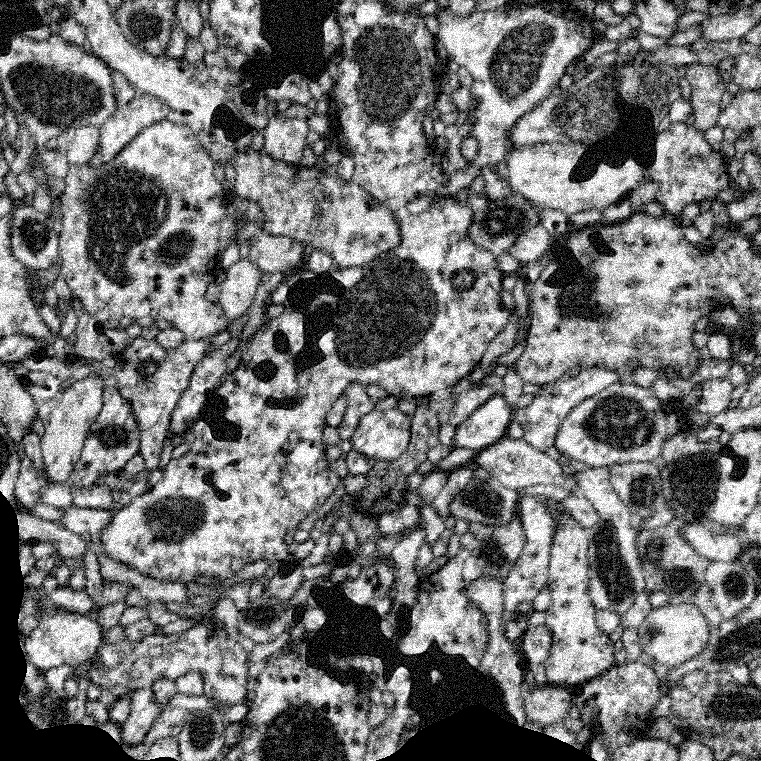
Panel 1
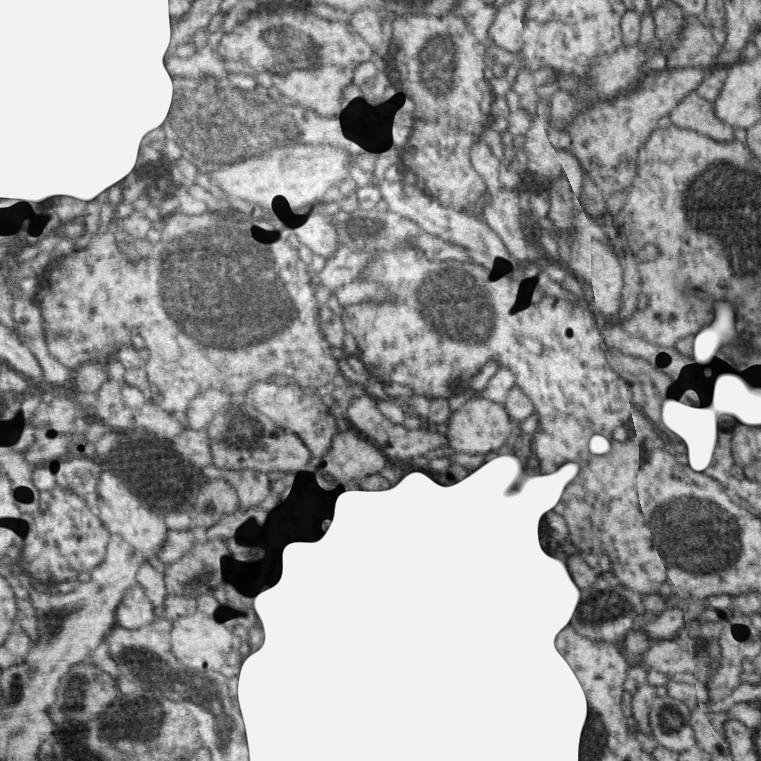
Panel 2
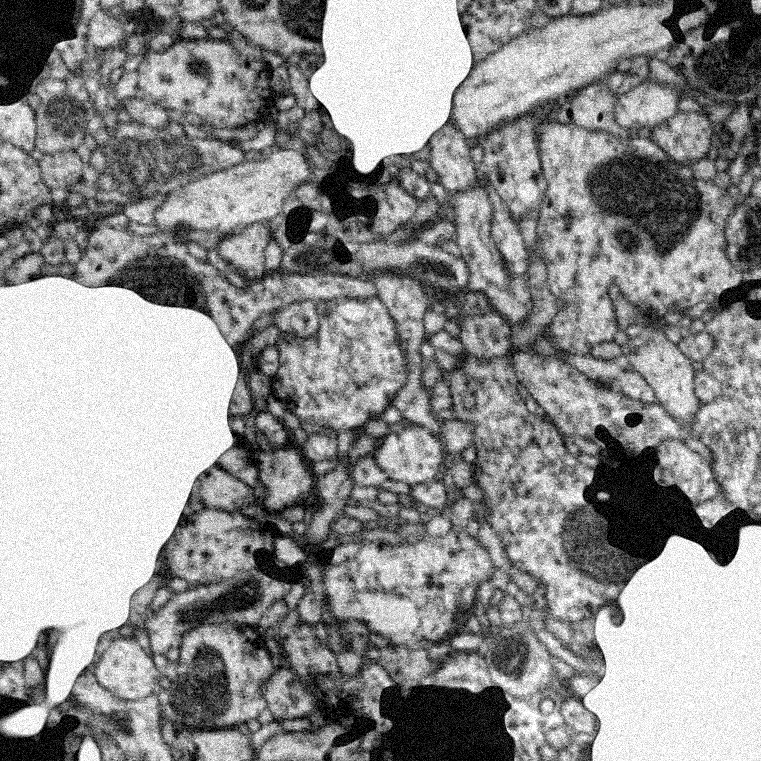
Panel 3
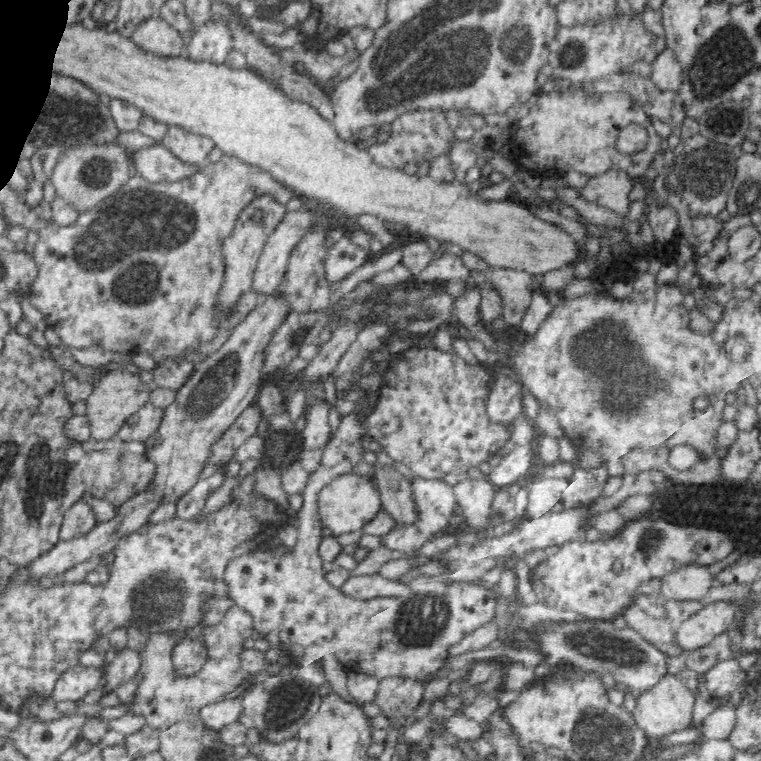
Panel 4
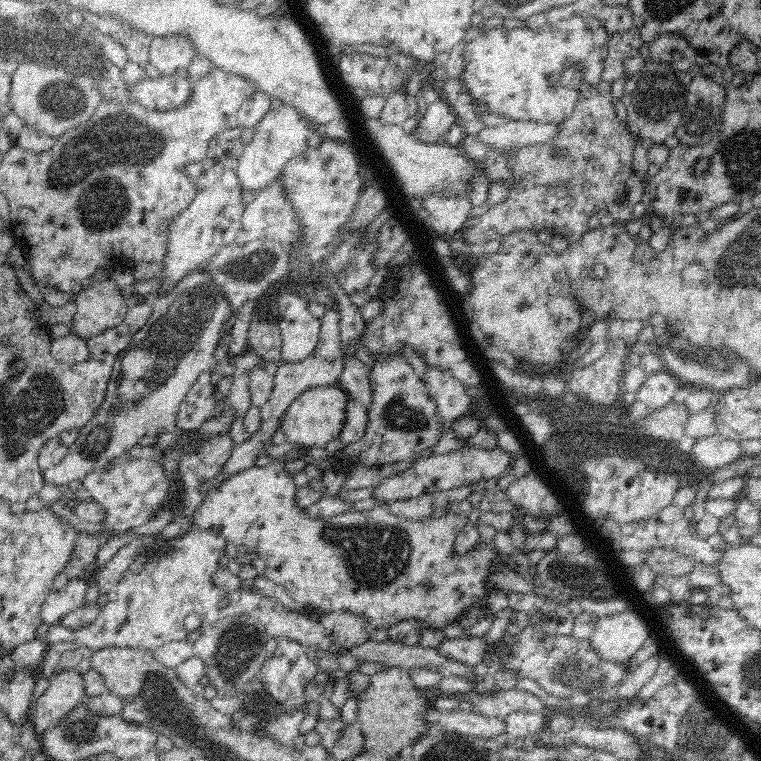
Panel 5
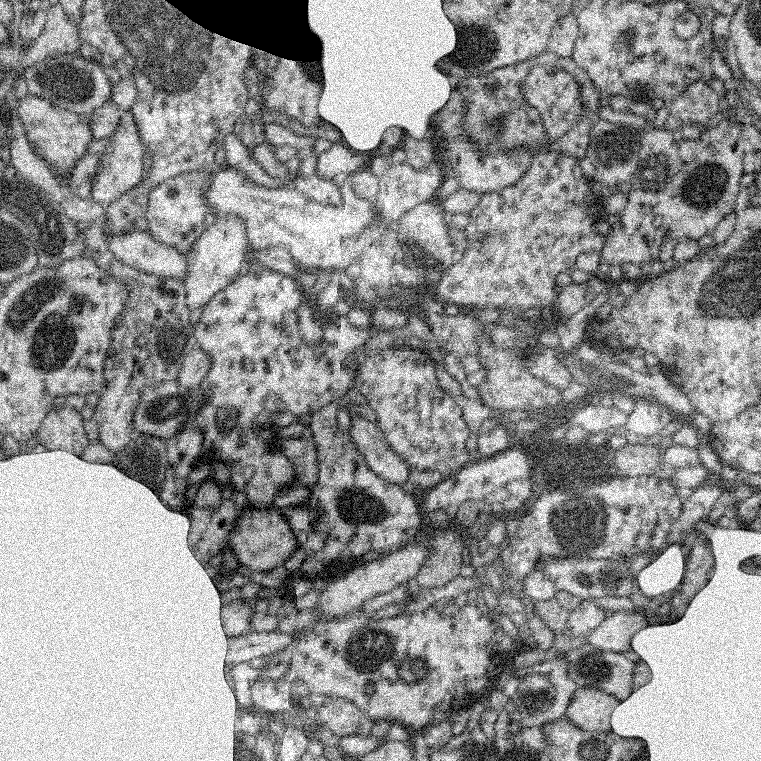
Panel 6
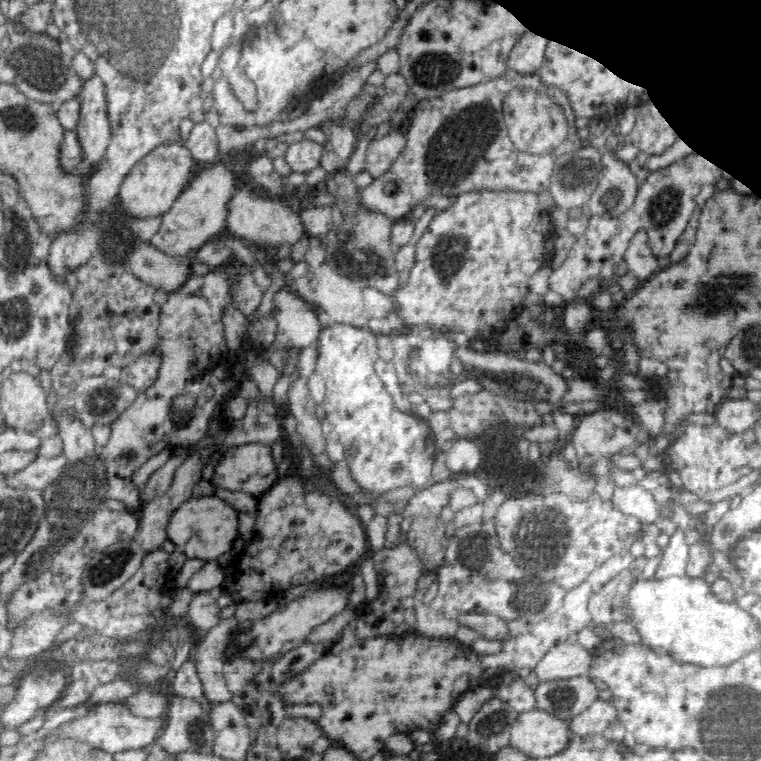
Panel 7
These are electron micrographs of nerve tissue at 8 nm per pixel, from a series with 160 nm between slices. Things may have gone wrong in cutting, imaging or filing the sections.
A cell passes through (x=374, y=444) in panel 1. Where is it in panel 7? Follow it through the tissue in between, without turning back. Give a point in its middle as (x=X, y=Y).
(x=206, y=528)

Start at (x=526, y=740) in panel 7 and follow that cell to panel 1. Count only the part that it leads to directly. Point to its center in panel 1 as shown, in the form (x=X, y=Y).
(x=672, y=633)

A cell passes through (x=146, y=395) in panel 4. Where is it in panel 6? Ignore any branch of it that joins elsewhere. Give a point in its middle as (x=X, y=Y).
(x=62, y=432)

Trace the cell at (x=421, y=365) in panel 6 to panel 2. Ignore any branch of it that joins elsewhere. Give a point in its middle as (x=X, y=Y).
(x=667, y=535)

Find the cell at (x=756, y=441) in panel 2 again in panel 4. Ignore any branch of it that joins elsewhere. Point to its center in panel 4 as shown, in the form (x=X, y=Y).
(x=80, y=520)

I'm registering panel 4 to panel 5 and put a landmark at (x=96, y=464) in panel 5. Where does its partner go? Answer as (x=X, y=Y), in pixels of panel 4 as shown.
(x=122, y=537)

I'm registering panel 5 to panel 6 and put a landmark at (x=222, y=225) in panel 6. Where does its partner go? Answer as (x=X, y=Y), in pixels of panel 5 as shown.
(x=293, y=91)

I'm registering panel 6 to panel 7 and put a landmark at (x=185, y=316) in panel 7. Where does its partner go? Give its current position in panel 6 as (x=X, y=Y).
(x=225, y=324)

